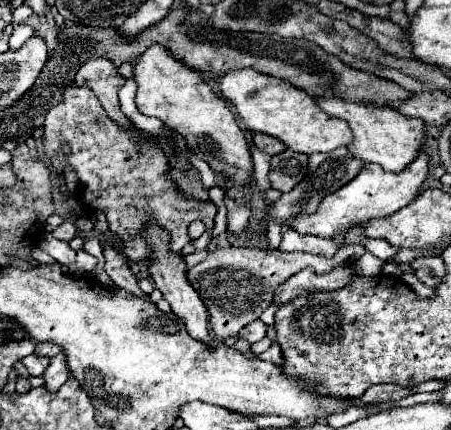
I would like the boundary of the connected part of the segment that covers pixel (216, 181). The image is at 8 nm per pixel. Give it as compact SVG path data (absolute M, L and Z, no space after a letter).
M193 153L189 155L189 159L191 159L191 165L201 173L201 181L203 181L205 187L213 187L213 185L217 185L217 187L225 189L225 181L223 181L219 175L215 175L215 173L211 171L211 167L209 167L205 161L201 161L201 159L195 157Z

